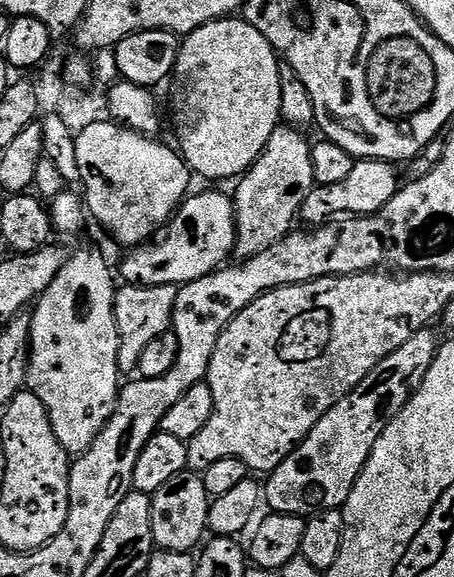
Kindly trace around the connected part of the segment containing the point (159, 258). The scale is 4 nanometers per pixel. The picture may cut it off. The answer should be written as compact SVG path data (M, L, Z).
M223 193L188 196L154 239L136 245L117 269L129 285L188 285L214 273L235 252L235 203Z

